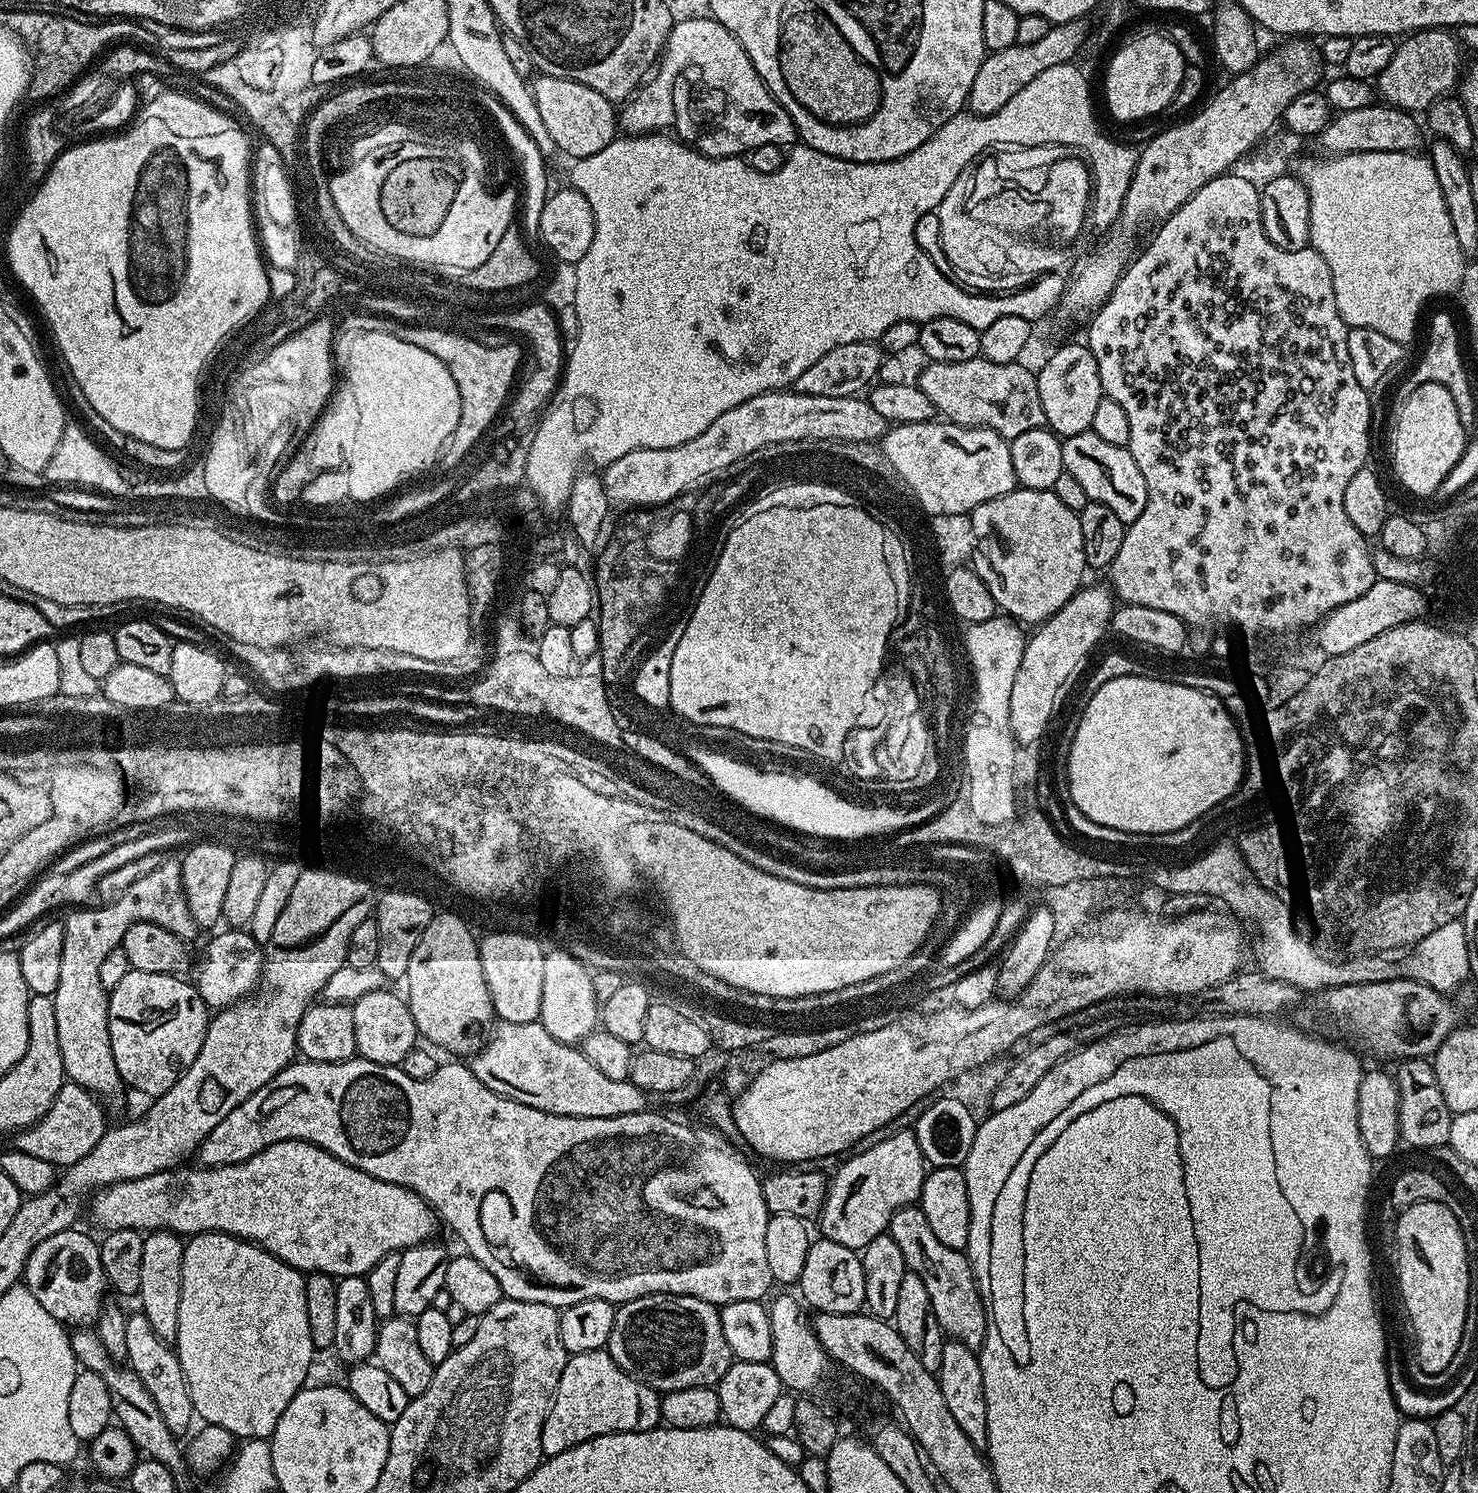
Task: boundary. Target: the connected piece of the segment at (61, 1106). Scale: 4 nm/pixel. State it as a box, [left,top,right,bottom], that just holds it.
[14,1082,106,1166]

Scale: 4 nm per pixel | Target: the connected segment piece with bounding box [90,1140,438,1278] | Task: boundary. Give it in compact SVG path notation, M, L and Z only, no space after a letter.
M274 1142L274 1146L266 1146L266 1150L246 1158L246 1162L219 1164L217 1168L188 1167L100 1189L90 1200L93 1222L108 1232L133 1228L147 1234L160 1229L175 1232L181 1238L191 1238L199 1232L225 1232L228 1236L260 1245L299 1272L321 1272L337 1278L367 1277L368 1271L382 1262L386 1254L413 1248L435 1237L432 1235L438 1225L437 1213L417 1192L382 1182L310 1142Z

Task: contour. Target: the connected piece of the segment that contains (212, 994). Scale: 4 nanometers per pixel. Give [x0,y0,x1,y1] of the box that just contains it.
[194,930,264,1010]

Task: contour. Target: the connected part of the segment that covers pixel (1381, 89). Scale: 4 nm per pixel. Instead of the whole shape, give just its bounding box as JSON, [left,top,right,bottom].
[1374,28,1462,113]

